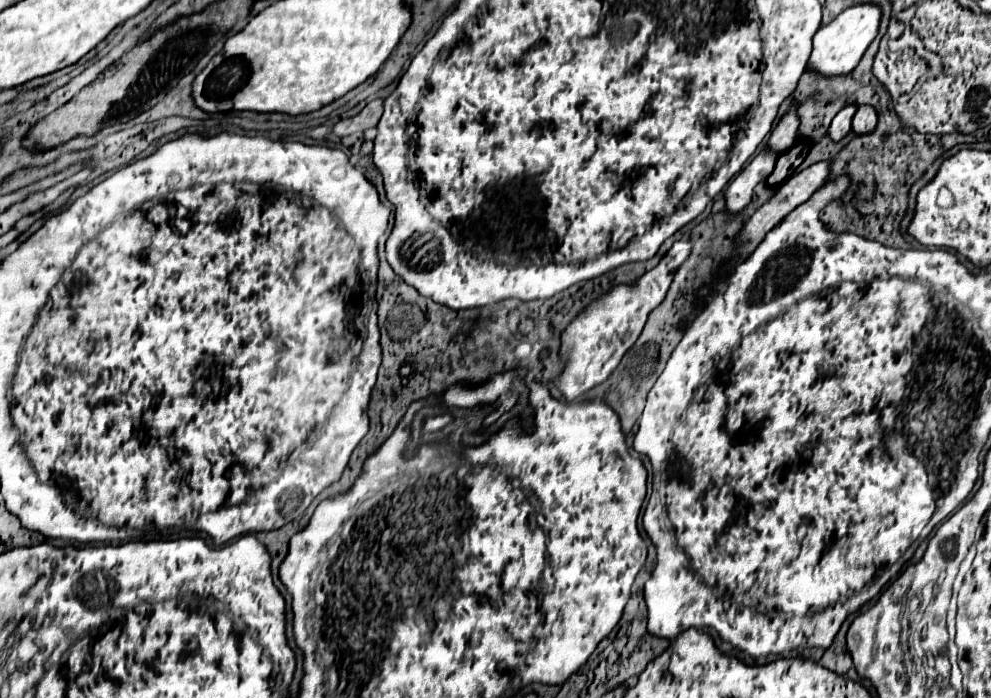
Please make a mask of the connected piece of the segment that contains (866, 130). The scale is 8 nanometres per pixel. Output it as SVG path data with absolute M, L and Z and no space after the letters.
M859 106L855 116L853 116L853 134L855 136L863 136L863 134L871 134L877 126L877 114L875 110L871 110L871 106Z

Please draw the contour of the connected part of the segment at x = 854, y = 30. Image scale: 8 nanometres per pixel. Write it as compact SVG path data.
M859 4L841 12L831 24L821 26L817 34L813 36L813 50L807 60L807 70L815 72L821 78L835 78L835 76L851 74L855 66L859 64L867 46L877 36L879 20L881 20L879 6L873 6L873 4Z

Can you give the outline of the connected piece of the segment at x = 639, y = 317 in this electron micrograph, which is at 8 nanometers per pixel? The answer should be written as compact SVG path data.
M679 240L671 246L671 250L661 258L661 262L639 278L639 286L619 286L619 290L611 290L595 304L587 306L563 332L563 348L561 354L567 356L567 368L559 378L559 390L563 396L573 402L577 396L589 392L591 388L603 384L613 370L619 366L621 358L627 350L637 342L649 314L663 302L677 268L689 258L691 244L689 240Z

